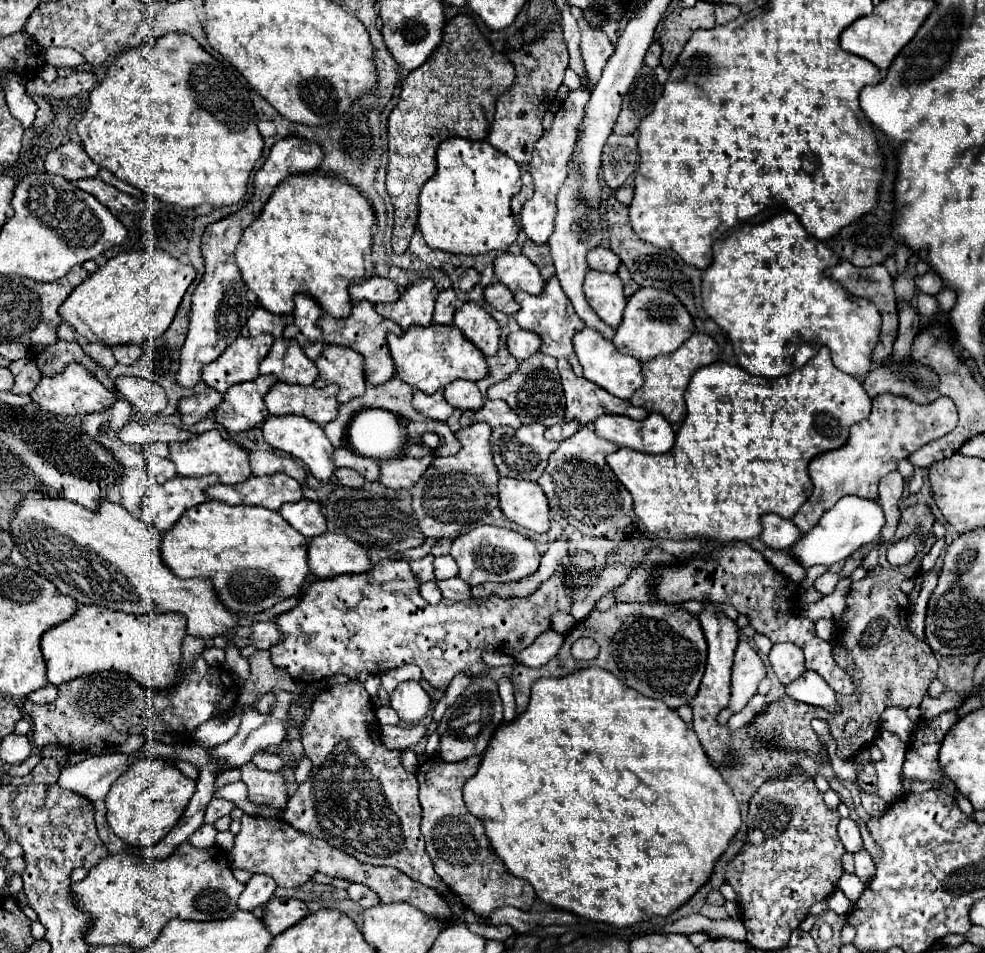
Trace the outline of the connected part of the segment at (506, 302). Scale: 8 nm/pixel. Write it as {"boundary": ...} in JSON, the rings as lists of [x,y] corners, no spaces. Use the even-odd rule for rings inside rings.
{"boundary":[[[493,282],[485,288],[485,300],[489,306],[493,306],[495,310],[501,310],[505,314],[515,314],[519,304],[513,300],[513,292],[503,286],[501,282]]]}

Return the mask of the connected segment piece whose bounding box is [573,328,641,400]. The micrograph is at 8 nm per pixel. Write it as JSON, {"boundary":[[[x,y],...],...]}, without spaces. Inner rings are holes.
{"boundary":[[[583,328],[579,334],[575,334],[573,348],[579,358],[579,364],[583,366],[583,378],[605,388],[613,396],[629,400],[629,396],[641,386],[641,362],[637,358],[631,358],[631,356],[617,352],[615,344],[605,340],[597,330]]]}

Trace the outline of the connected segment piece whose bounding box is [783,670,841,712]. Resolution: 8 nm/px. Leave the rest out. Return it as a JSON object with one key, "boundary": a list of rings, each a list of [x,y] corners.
{"boundary":[[[807,670],[805,674],[799,676],[799,680],[793,680],[793,684],[787,684],[783,688],[785,696],[793,700],[813,706],[823,706],[831,712],[841,712],[841,708],[835,702],[833,688],[829,688],[829,684],[825,684],[825,680],[821,680],[821,676],[813,670]]]}

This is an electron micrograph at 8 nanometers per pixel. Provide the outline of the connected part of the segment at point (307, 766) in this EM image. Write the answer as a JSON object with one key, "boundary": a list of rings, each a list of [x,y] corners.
{"boundary":[[[303,756],[295,769],[295,779],[298,783],[303,783],[307,780],[311,772],[311,761],[306,756]]]}

